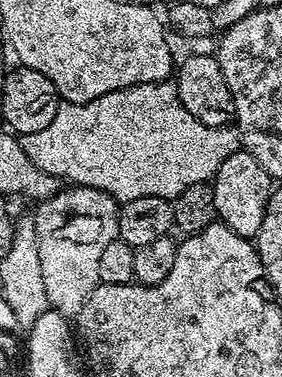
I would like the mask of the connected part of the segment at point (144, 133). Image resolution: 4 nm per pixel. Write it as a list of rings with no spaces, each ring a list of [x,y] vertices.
[[[173,81],[135,84],[86,103],[62,102],[55,121],[51,121],[47,129],[39,129],[39,133],[20,136],[19,145],[25,156],[48,175],[69,178],[68,182],[78,187],[99,189],[118,204],[135,201],[135,197],[163,197],[172,201],[183,189],[191,189],[191,185],[209,183],[219,165],[223,165],[231,153],[242,150],[236,126],[208,127],[191,117],[191,113],[183,109]]]

